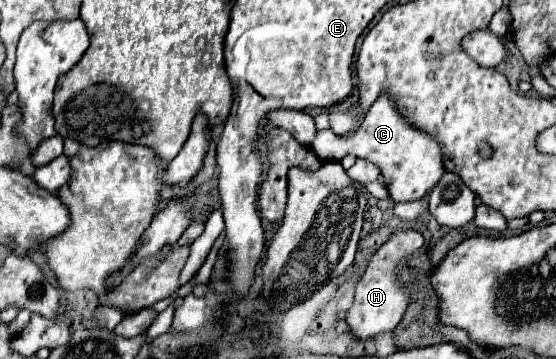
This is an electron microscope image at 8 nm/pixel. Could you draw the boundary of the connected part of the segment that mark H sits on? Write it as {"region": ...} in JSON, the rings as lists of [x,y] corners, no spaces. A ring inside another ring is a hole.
{"region":[[[396,229],[388,237],[388,241],[374,253],[362,279],[356,283],[354,305],[350,307],[350,311],[346,315],[346,323],[350,325],[350,331],[358,339],[368,339],[382,331],[394,331],[394,327],[400,323],[400,319],[408,307],[408,301],[410,301],[410,291],[408,291],[408,287],[404,287],[398,281],[398,277],[394,275],[394,267],[402,259],[408,259],[416,249],[420,249],[422,243],[424,243],[424,237],[420,233],[416,237],[398,237],[398,229]]]}

